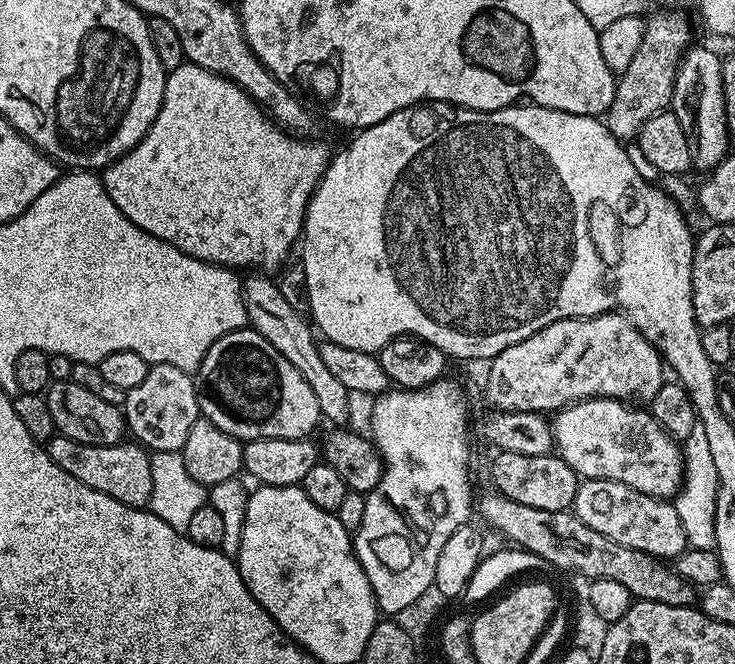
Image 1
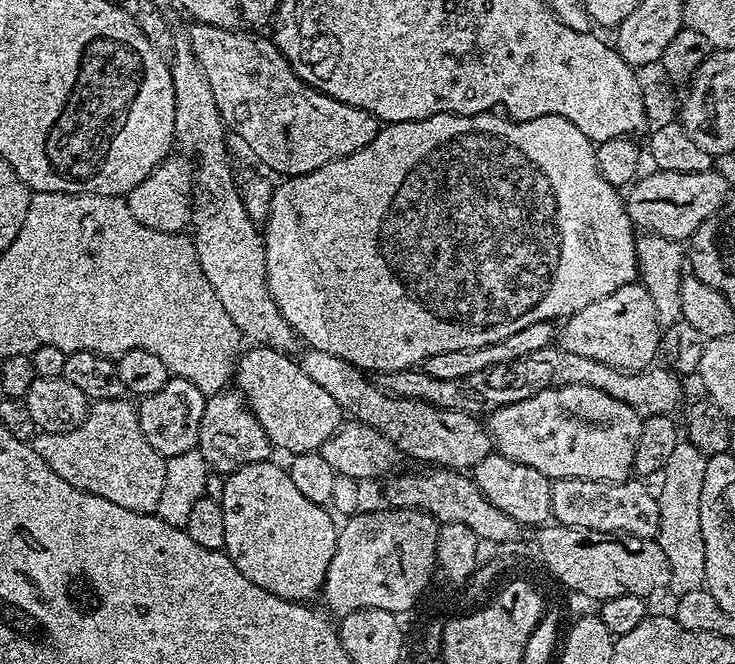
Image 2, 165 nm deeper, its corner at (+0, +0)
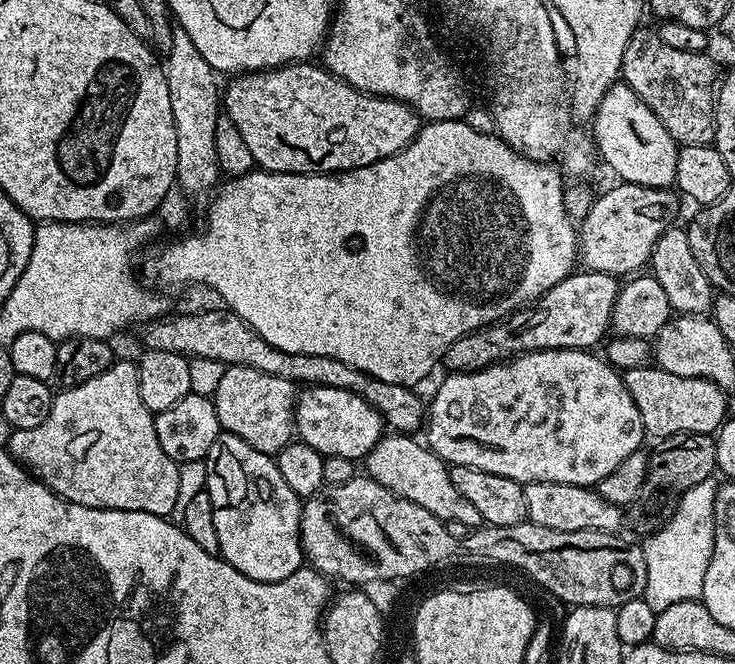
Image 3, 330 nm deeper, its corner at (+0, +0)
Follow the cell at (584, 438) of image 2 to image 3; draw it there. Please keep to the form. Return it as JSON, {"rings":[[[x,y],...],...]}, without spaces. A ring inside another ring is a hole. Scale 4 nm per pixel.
{"rings":[[[559,348],[558,350],[542,350],[541,352],[525,352],[523,356],[514,356],[503,364],[492,364],[477,372],[453,372],[445,375],[445,380],[436,388],[432,396],[432,404],[426,408],[426,443],[432,453],[439,456],[449,466],[466,466],[474,470],[482,470],[490,474],[502,474],[502,478],[514,478],[521,484],[538,482],[566,482],[567,484],[599,485],[610,470],[622,462],[622,458],[630,458],[630,454],[641,451],[646,433],[642,426],[642,414],[638,414],[638,406],[634,406],[634,398],[630,398],[630,390],[626,390],[623,375],[613,368],[607,360],[588,350],[578,348]]]}

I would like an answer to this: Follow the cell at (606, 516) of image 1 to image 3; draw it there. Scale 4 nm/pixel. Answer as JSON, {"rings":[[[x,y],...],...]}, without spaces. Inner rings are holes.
{"rings":[[[538,482],[524,485],[526,494],[526,514],[528,520],[538,526],[546,526],[550,530],[594,530],[595,532],[619,533],[620,523],[625,523],[626,516],[621,505],[606,502],[599,490],[583,484],[567,484],[566,482]]]}

